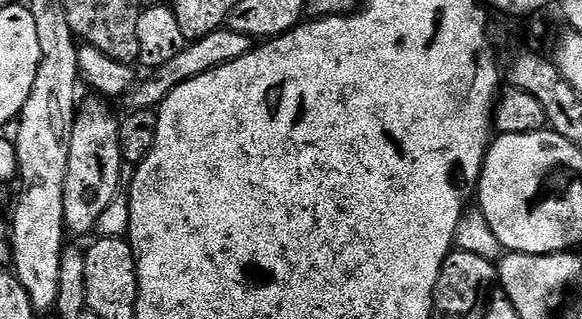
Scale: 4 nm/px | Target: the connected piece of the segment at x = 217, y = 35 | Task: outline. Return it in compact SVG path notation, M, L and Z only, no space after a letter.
M227 27L214 31L197 41L187 42L184 49L178 51L178 55L174 55L174 59L170 59L170 63L162 63L162 67L151 70L147 74L148 78L145 81L143 79L136 81L135 85L127 93L127 108L129 110L156 109L167 99L170 91L174 91L174 87L178 87L198 75L206 75L226 63L234 63L234 59L242 59L242 55L249 53L253 47L253 38L249 37L247 33L234 31Z

